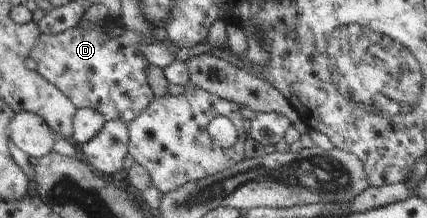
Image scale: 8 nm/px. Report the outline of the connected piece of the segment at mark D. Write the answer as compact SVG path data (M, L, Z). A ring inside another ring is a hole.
M107 22L90 30L84 30L78 24L62 33L41 34L30 57L35 59L37 71L70 97L79 109L94 108L105 116L106 121L124 120L129 123L136 120L155 99L148 82L150 62L140 52L140 46L163 38L161 33L148 38L132 30L110 26Z

